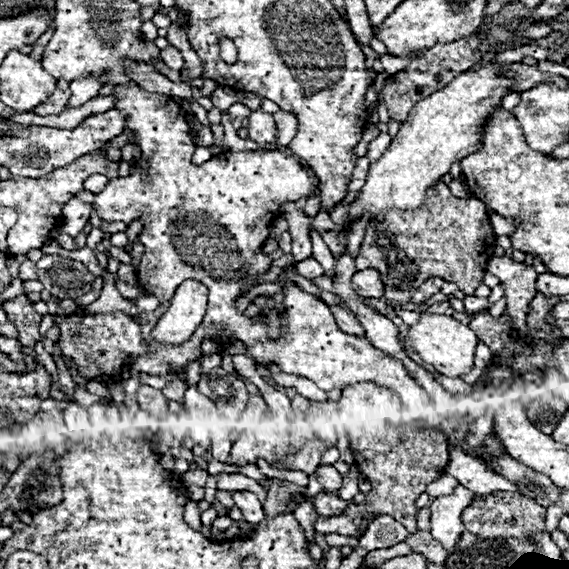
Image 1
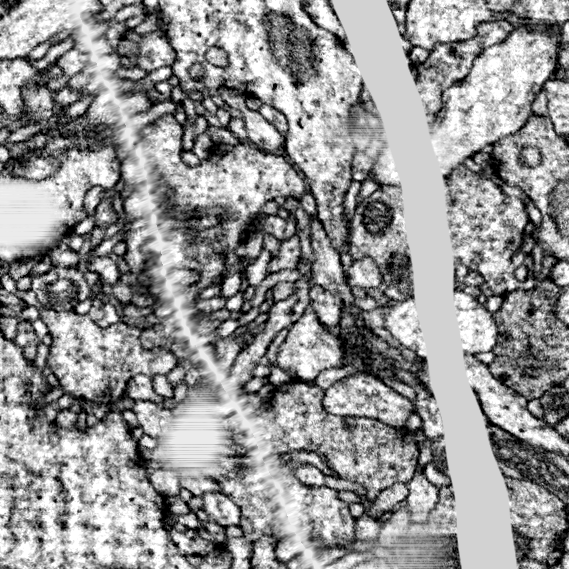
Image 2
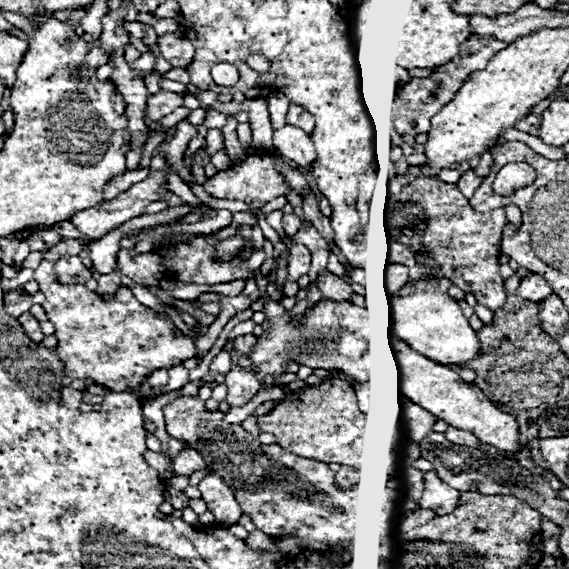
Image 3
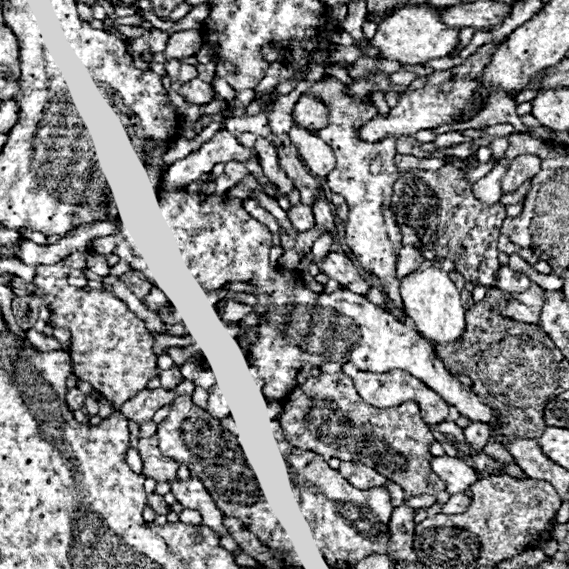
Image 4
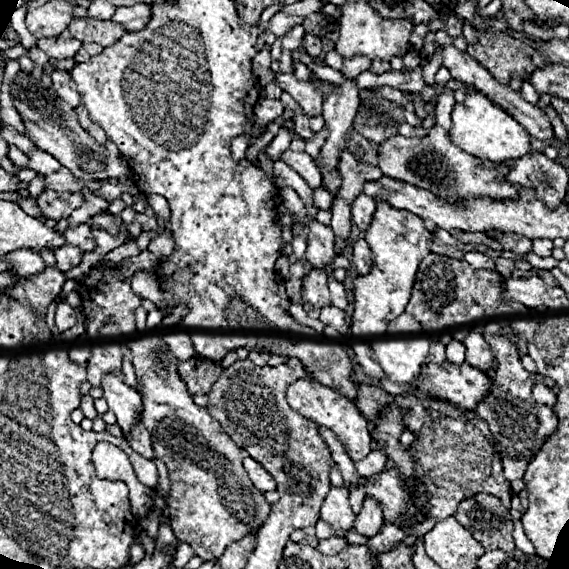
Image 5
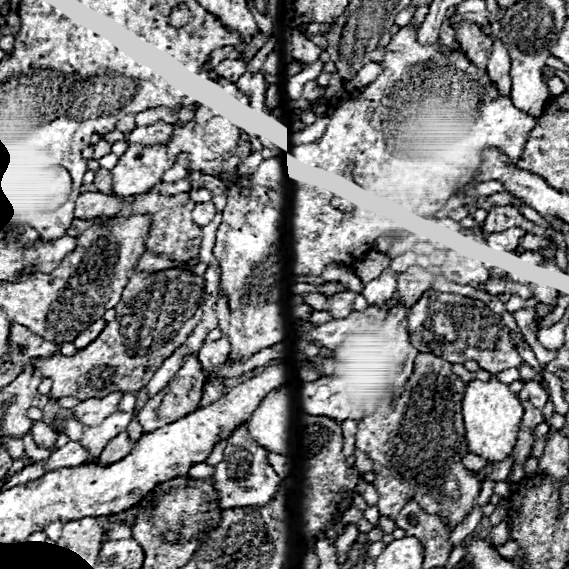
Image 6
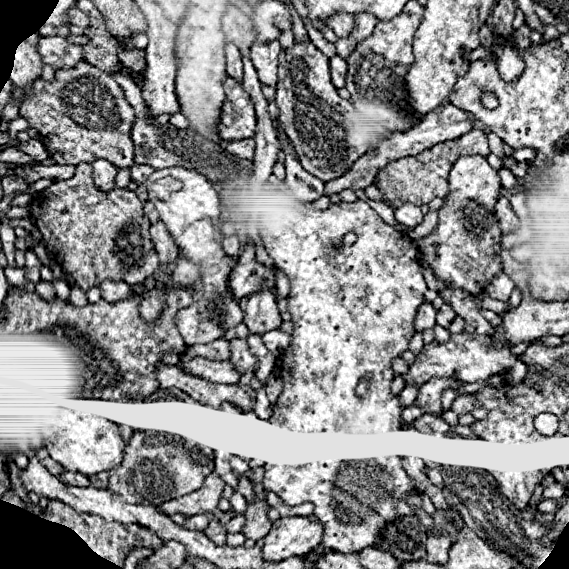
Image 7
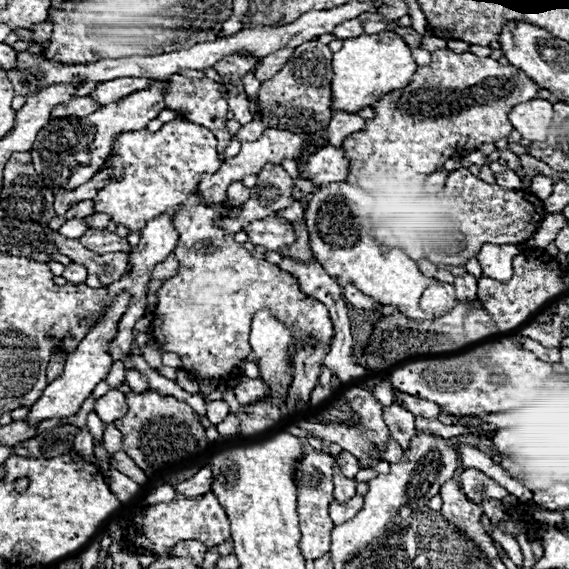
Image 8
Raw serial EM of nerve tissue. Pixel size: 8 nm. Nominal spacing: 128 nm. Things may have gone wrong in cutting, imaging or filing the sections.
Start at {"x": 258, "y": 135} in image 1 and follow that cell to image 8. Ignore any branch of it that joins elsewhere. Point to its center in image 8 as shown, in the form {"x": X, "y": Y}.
{"x": 342, "y": 237}

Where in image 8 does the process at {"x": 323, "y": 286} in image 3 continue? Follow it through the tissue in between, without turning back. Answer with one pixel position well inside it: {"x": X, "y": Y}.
{"x": 276, "y": 233}

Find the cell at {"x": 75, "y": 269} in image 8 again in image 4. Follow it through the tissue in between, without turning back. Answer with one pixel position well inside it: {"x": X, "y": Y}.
{"x": 26, "y": 310}

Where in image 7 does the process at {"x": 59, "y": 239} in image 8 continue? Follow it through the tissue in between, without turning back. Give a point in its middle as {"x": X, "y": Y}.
{"x": 428, "y": 397}

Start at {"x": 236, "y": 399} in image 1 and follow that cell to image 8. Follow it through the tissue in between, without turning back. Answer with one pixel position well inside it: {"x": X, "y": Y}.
{"x": 217, "y": 410}

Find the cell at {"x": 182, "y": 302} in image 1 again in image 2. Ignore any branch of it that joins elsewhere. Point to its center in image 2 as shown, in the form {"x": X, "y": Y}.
{"x": 186, "y": 279}

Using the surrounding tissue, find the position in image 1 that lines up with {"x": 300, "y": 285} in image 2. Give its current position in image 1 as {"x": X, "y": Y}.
{"x": 308, "y": 290}

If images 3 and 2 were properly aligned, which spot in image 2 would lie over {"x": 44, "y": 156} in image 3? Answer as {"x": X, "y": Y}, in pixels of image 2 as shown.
{"x": 40, "y": 170}

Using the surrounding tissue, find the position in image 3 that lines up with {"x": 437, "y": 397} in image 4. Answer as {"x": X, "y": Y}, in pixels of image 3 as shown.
{"x": 421, "y": 406}

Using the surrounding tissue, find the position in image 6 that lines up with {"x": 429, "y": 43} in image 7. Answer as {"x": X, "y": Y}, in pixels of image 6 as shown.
{"x": 23, "y": 267}

